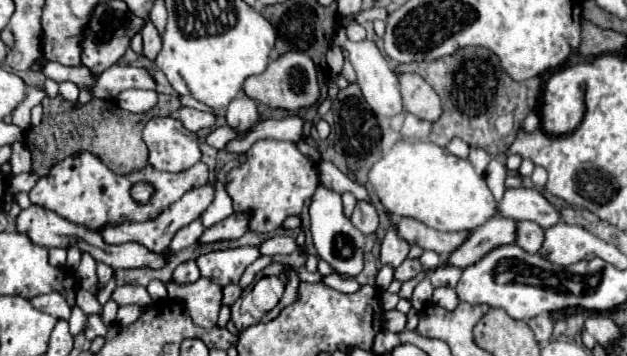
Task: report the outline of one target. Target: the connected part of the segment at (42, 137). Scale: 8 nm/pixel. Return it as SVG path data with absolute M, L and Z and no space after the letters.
M160 94L158 104L144 114L130 114L122 110L114 100L106 102L98 98L78 108L76 102L68 102L62 96L46 96L42 100L42 106L42 122L30 128L24 136L24 144L32 152L32 172L36 172L38 176L46 176L52 170L52 166L56 166L60 160L76 152L92 152L110 170L114 170L114 174L130 174L148 164L148 150L142 140L142 128L154 116L172 116L172 112L178 112L180 98L178 94Z

